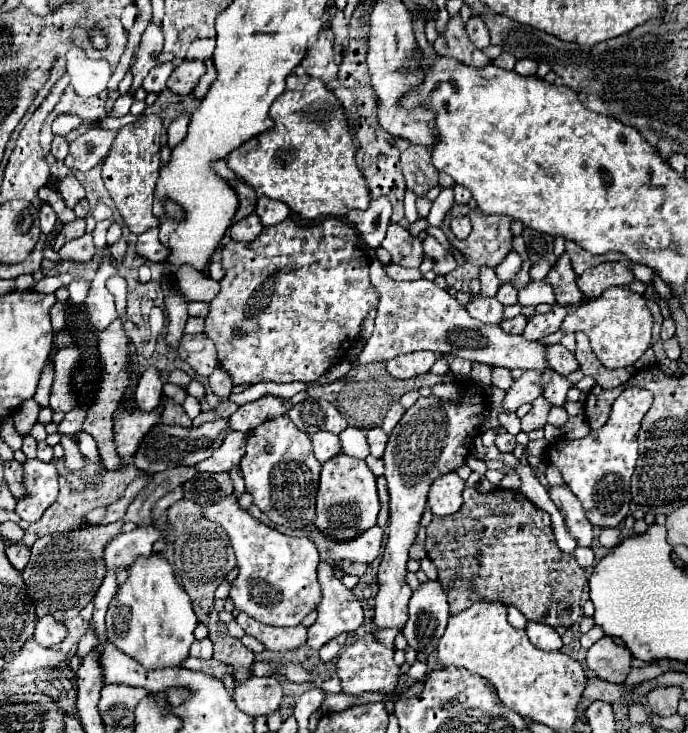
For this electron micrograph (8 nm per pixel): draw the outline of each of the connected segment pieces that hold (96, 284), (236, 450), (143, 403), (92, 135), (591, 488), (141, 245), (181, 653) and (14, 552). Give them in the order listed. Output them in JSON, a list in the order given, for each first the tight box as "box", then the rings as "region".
[{"box":[86,266,118,330],"region":[[[98,266],[96,270],[96,276],[92,280],[92,288],[90,288],[90,294],[86,298],[86,310],[88,310],[88,320],[90,324],[96,328],[96,330],[104,330],[110,322],[114,322],[118,318],[118,312],[116,312],[116,306],[114,306],[114,300],[112,300],[112,294],[106,290],[106,280],[110,276],[118,274],[118,268],[114,266],[112,270],[102,270]]]},{"box":[194,432,246,472],"region":[[[228,432],[220,448],[216,448],[210,458],[198,462],[194,468],[196,472],[230,472],[234,466],[240,464],[244,448],[246,448],[246,434]]]},{"box":[134,368,162,412],"region":[[[148,368],[142,378],[138,380],[136,392],[134,392],[134,402],[138,410],[142,412],[152,412],[160,402],[162,402],[162,380],[156,368]]]},{"box":[66,128,116,170],"region":[[[92,128],[86,134],[78,136],[68,150],[66,156],[66,166],[72,170],[90,170],[94,168],[110,150],[112,142],[114,142],[116,132],[104,130],[104,128]]]},{"box":[548,388,652,528],"region":[[[626,388],[622,396],[612,404],[608,422],[592,430],[580,440],[558,440],[552,444],[548,454],[548,464],[560,470],[568,488],[574,490],[576,498],[582,502],[586,518],[602,528],[618,526],[630,512],[630,476],[638,458],[638,430],[640,420],[652,406],[652,394],[644,388]]]},{"box":[136,228,170,262],"region":[[[150,228],[146,232],[142,232],[138,236],[138,242],[136,242],[136,252],[150,260],[150,262],[162,262],[168,258],[170,254],[170,248],[166,248],[160,240],[158,240],[158,228]]]},{"box":[106,554,196,670],"region":[[[154,554],[130,566],[128,580],[118,588],[118,598],[106,614],[110,642],[148,670],[182,668],[194,642],[196,622],[190,596],[176,582],[172,566]]]},{"box":[6,544,30,570],"region":[[[14,544],[14,546],[8,546],[8,548],[6,548],[6,556],[8,556],[10,564],[12,564],[14,568],[18,568],[18,570],[26,567],[26,564],[28,564],[30,560],[30,554],[30,548],[24,544]]]}]

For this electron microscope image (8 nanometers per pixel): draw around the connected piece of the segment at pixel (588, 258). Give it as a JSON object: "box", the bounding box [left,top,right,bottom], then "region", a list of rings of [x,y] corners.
{"box":[566,240,622,276],"region":[[[570,240],[566,242],[566,250],[568,250],[568,254],[570,254],[572,268],[574,268],[574,272],[576,272],[578,276],[580,276],[584,270],[594,268],[594,266],[606,262],[606,260],[620,260],[620,258],[622,258],[620,252],[606,252],[606,254],[602,254],[602,256],[594,256],[594,254],[590,254],[588,250],[584,250],[580,244],[570,242]]]}

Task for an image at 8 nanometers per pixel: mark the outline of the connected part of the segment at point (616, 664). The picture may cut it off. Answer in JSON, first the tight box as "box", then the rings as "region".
{"box":[586,636,632,684],"region":[[[604,636],[588,648],[586,666],[594,676],[612,684],[622,684],[632,670],[632,654],[628,648]]]}

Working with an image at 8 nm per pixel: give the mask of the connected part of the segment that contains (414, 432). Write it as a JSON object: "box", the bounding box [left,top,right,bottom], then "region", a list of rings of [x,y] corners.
{"box":[374,382,486,630],"region":[[[466,382],[462,384],[462,400],[446,402],[438,396],[418,398],[412,408],[404,412],[396,428],[390,432],[390,440],[384,450],[384,466],[386,480],[390,492],[390,532],[386,540],[386,548],[378,566],[378,594],[374,604],[374,624],[378,628],[398,628],[402,630],[408,614],[406,602],[410,600],[410,586],[406,584],[406,562],[408,550],[416,538],[420,518],[426,510],[426,496],[430,482],[444,472],[454,472],[456,468],[466,464],[470,456],[470,446],[480,434],[482,422],[486,418],[486,398],[480,390]]]}

